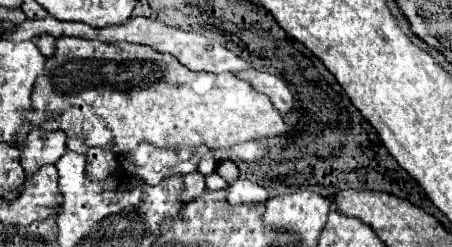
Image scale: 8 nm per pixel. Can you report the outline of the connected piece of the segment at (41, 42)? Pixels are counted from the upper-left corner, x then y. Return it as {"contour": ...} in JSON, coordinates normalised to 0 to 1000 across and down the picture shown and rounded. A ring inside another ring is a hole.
{"contour":[[[84,142],[84,150],[75,150],[71,166],[75,166],[75,182],[84,190],[84,206],[88,206],[97,231],[115,231],[115,215],[119,215],[119,174],[124,174],[119,150],[111,150],[111,142]]]}

